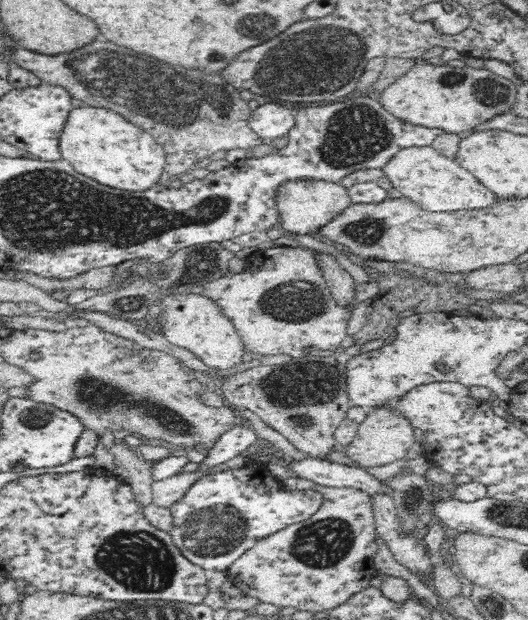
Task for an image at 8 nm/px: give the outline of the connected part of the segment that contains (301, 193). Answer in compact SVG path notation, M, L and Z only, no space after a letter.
M315 178L283 180L278 187L275 199L280 218L278 227L296 235L317 235L321 226L328 224L352 203L348 189L339 182L316 180Z

